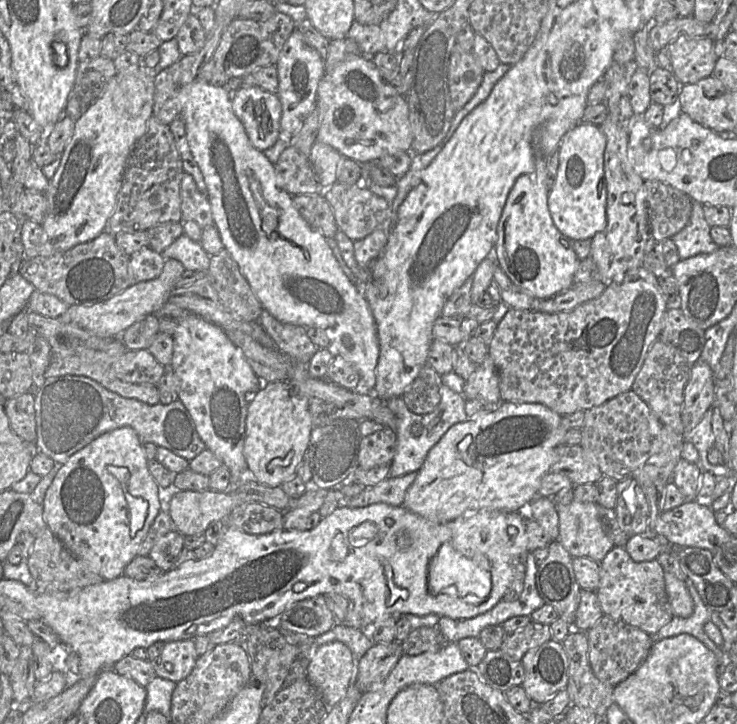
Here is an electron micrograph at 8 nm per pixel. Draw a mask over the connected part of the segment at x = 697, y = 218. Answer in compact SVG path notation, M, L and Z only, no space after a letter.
M693 201L688 224L671 239L676 245L680 259L687 259L698 254L709 254L719 248L710 235L711 227L703 213L703 205Z

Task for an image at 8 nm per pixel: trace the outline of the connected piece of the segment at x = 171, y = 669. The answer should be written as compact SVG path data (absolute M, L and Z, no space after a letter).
M193 639L166 642L159 660L154 663L156 676L178 683L192 672L198 657Z

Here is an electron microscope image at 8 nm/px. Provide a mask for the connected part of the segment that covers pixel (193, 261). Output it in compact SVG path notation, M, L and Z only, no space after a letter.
M184 233L161 254L165 259L174 258L180 261L185 270L207 273L209 269L211 256L202 248L199 242L192 240Z

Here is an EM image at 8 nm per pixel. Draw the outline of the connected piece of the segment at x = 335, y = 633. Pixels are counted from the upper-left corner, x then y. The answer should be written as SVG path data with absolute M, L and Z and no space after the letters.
M335 624L328 632L317 636L315 648L319 645L339 641L344 643L352 652L355 660L359 660L375 642L361 629Z

